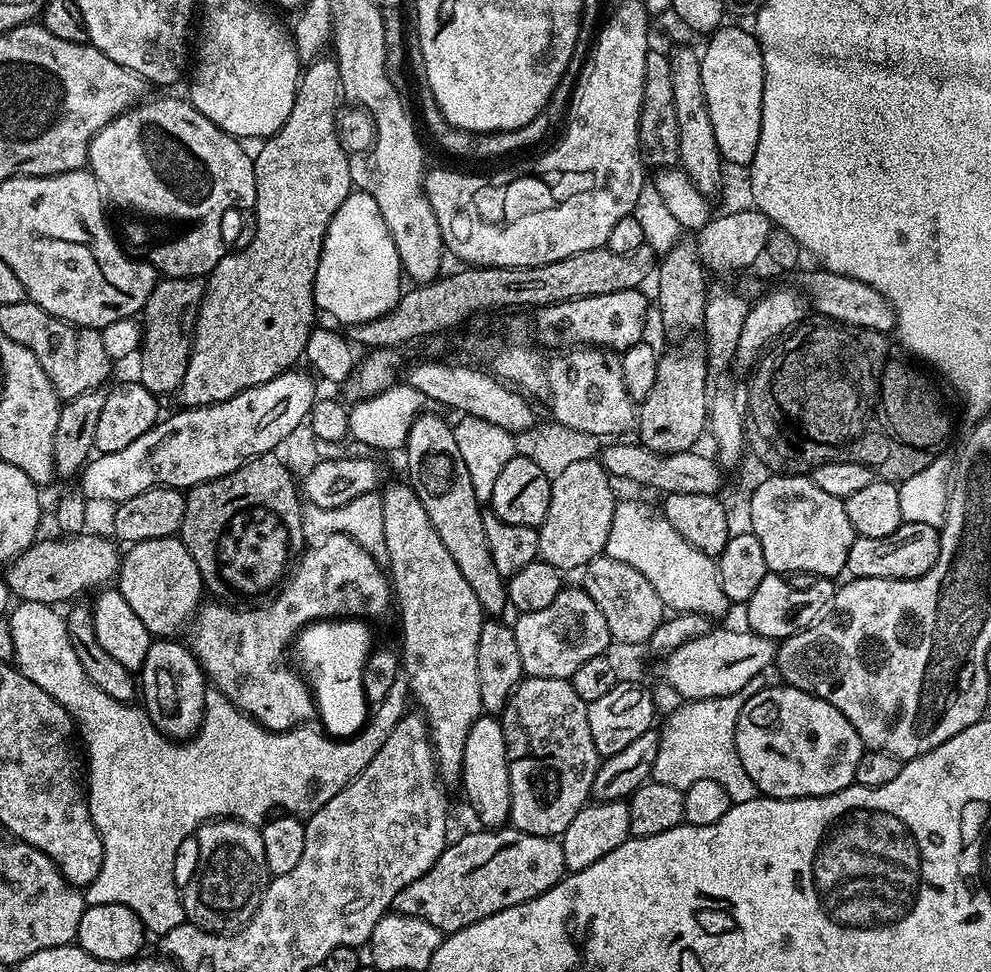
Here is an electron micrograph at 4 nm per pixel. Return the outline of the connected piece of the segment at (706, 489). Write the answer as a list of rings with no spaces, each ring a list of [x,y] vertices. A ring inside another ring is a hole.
[[[612,442],[612,444],[606,447],[602,454],[600,454],[601,464],[609,475],[615,479],[624,478],[630,480],[636,484],[642,484],[644,486],[650,486],[658,490],[662,490],[661,493],[680,493],[680,494],[712,494],[717,495],[721,490],[719,489],[722,484],[722,472],[721,465],[713,458],[705,458],[697,456],[692,451],[680,451],[671,453],[658,453],[650,451],[644,445],[633,442],[633,444],[616,444],[620,442]]]

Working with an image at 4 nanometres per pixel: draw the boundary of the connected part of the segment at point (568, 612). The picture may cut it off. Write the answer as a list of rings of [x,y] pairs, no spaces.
[[[561,587],[558,598],[546,610],[521,612],[514,620],[514,638],[518,638],[518,655],[522,657],[525,677],[558,678],[568,680],[582,666],[582,662],[605,655],[613,643],[602,610],[583,587]]]

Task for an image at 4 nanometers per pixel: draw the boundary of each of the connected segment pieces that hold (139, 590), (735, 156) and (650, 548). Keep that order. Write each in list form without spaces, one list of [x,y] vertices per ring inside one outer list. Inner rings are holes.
[[[176,536],[166,538],[150,538],[131,545],[123,553],[120,562],[120,575],[118,577],[118,590],[126,602],[130,602],[130,610],[138,614],[142,626],[156,638],[172,638],[177,635],[180,627],[187,625],[195,617],[205,595],[204,580],[200,576],[194,558],[190,558],[190,550],[186,550],[184,541]]]
[[[721,26],[707,37],[708,49],[700,56],[702,86],[714,126],[715,148],[729,164],[751,165],[758,150],[760,127],[764,121],[762,90],[764,63],[762,50],[751,31]]]
[[[621,499],[614,510],[614,518],[610,522],[610,534],[604,547],[604,552],[610,558],[618,558],[618,562],[626,562],[626,566],[634,566],[634,570],[644,571],[646,578],[650,578],[650,586],[658,590],[658,598],[662,598],[665,609],[673,613],[693,612],[702,614],[709,618],[724,616],[730,609],[730,601],[722,591],[722,582],[718,578],[716,560],[706,555],[702,550],[698,550],[691,545],[686,538],[670,526],[668,519],[662,514],[658,514],[652,508],[647,508],[644,504],[639,504],[636,500]]]

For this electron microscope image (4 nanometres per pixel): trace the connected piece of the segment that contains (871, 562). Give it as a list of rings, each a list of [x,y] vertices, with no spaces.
[[[905,522],[894,534],[886,538],[857,536],[850,546],[844,572],[853,580],[858,578],[886,578],[887,580],[913,580],[925,576],[938,562],[940,528],[926,526],[926,522]]]

